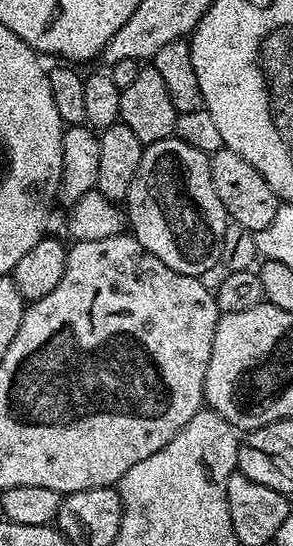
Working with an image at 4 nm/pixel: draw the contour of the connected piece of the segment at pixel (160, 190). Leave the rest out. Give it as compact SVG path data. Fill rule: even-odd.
M159 140L145 147L142 162L138 162L138 170L128 187L126 224L131 235L142 242L142 246L146 246L154 258L162 258L170 270L178 270L178 274L187 276L198 277L210 266L221 262L222 238L230 223L228 211L222 206L222 198L218 198L218 190L214 190L214 182L210 182L208 158L209 153L194 150L194 146L181 140Z

